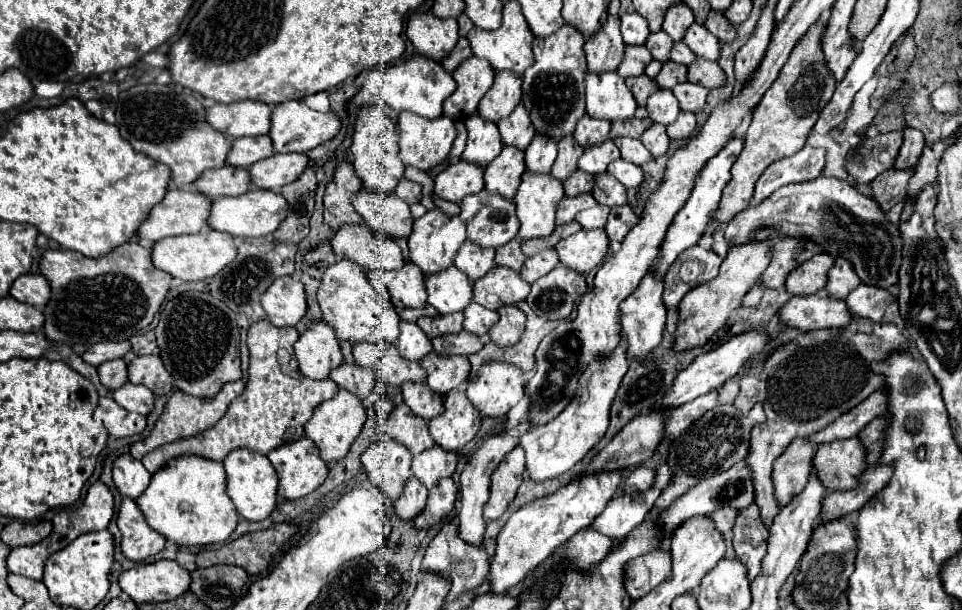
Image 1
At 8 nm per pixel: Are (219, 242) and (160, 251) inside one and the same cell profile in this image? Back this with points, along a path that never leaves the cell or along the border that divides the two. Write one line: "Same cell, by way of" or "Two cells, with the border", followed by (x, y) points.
Same cell, by way of (199, 244)

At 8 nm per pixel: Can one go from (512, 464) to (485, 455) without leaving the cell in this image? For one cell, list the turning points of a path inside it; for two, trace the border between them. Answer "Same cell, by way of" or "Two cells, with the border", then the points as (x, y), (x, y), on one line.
Two cells, with the border (486, 524), (484, 506), (490, 497), (491, 475), (499, 466), (499, 463), (505, 459), (507, 453), (510, 453), (518, 446)

